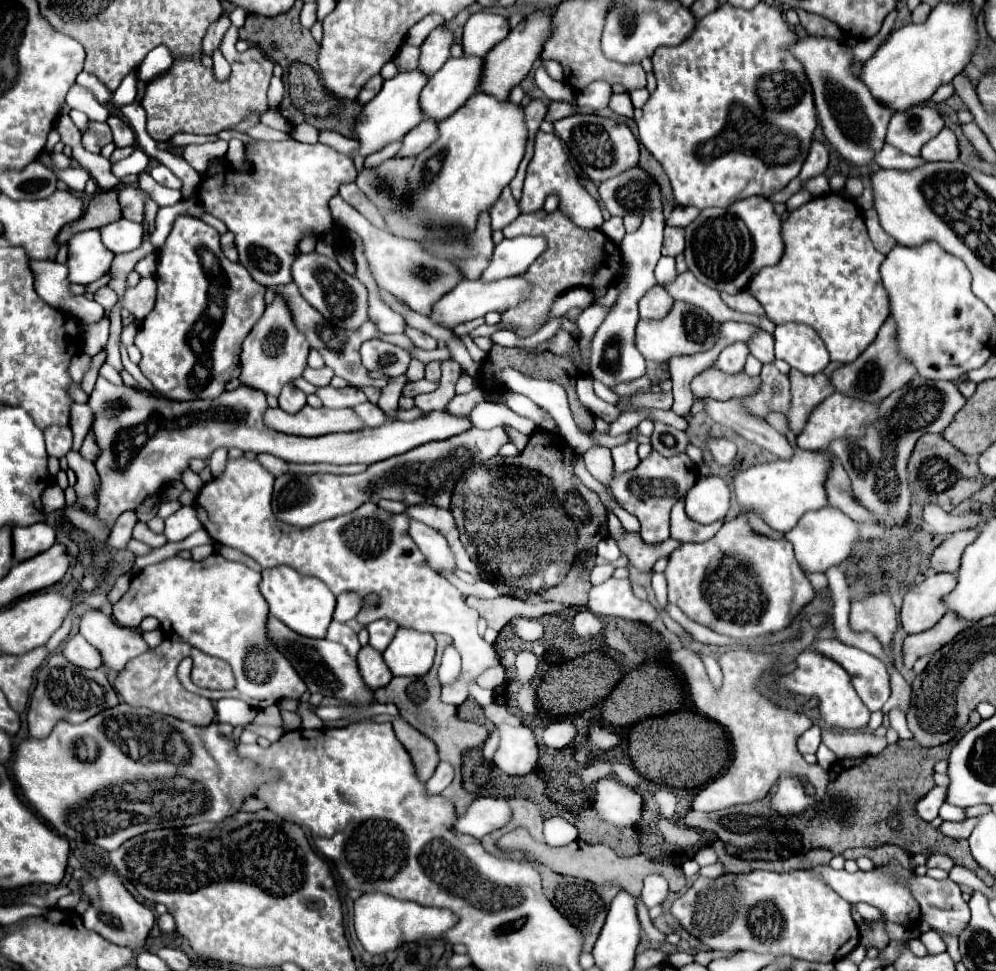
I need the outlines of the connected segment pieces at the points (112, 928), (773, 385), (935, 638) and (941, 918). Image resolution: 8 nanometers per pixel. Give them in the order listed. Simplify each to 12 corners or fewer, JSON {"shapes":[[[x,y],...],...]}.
{"shapes":[[[91,868],[83,924],[117,946],[143,948],[155,912],[115,874]],[[763,364],[761,390],[739,398],[749,412],[787,414],[789,378]],[[947,612],[933,628],[905,638],[905,666],[937,652],[969,622]],[[915,876],[921,918],[931,930],[959,936],[969,906],[953,880]]]}

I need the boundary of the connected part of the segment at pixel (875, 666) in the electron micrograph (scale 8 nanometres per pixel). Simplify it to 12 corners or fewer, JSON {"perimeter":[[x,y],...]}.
{"perimeter":[[839,640],[817,650],[847,670],[871,712],[891,694],[889,672],[879,658]]}

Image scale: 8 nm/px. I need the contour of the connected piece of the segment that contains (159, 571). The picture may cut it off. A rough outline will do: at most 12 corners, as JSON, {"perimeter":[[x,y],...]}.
{"perimeter":[[211,554],[134,576],[121,626],[221,658],[233,690],[189,692],[263,710],[307,686],[267,634],[259,572]]}

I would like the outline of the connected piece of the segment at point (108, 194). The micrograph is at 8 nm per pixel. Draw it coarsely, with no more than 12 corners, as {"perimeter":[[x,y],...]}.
{"perimeter":[[117,190],[91,198],[81,218],[61,228],[57,242],[121,218]]}

